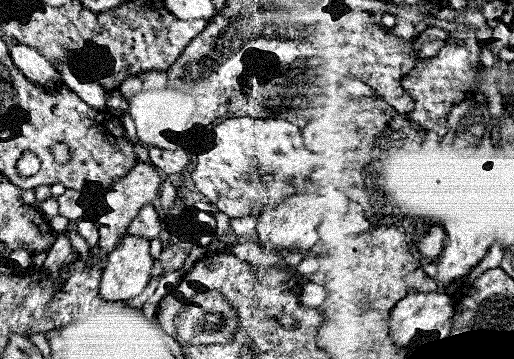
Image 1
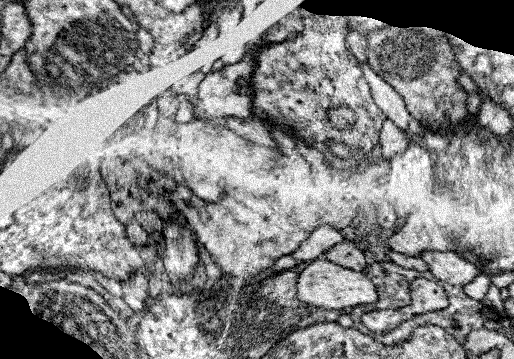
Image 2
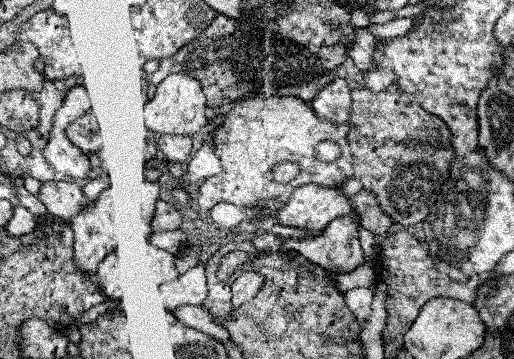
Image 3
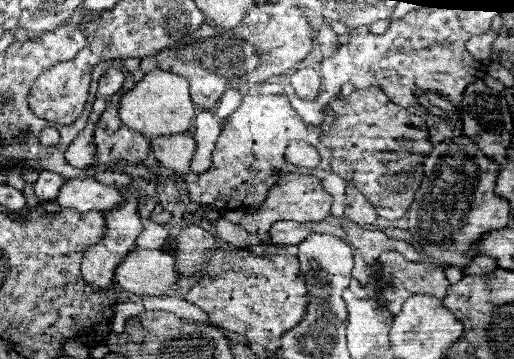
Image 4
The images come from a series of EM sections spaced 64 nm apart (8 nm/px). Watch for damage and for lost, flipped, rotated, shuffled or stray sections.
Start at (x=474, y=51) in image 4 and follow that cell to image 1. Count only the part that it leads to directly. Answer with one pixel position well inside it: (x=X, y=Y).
(x=494, y=8)

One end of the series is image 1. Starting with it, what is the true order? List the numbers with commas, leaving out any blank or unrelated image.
1, 3, 2, 4

